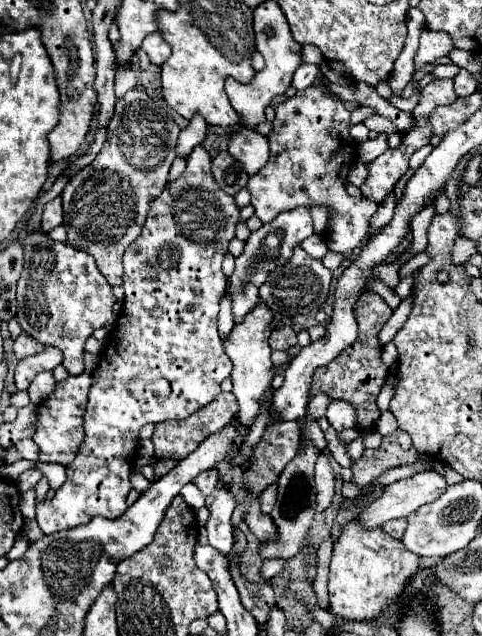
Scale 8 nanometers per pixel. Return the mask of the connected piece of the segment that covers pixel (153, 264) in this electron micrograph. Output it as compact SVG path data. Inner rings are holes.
M197 145L187 159L183 175L169 181L155 203L151 203L143 233L123 255L125 303L117 327L111 331L101 353L103 361L99 361L99 367L93 371L93 385L83 423L85 441L81 443L75 461L67 465L67 481L63 487L53 499L37 505L35 519L45 535L85 525L99 515L107 519L121 517L127 509L127 495L133 489L129 483L129 467L137 457L135 445L141 427L167 419L187 419L221 393L219 385L231 373L231 359L227 359L217 333L219 303L227 289L221 261L229 241L235 237L237 223L239 207L235 205L235 199L215 183L211 175L211 157L203 145Z

